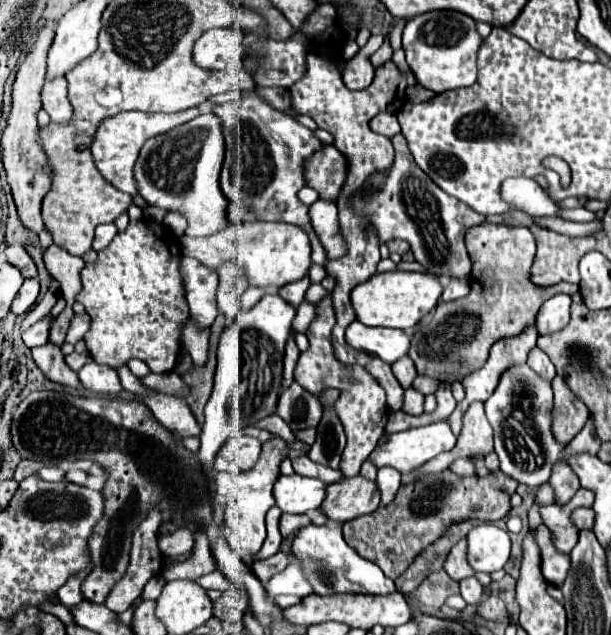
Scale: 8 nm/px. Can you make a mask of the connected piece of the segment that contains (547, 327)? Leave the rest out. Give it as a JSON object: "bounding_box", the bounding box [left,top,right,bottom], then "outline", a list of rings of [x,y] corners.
{"bounding_box":[534,294,570,336],"outline":[[[556,294],[542,304],[534,324],[538,326],[538,332],[546,336],[546,334],[562,330],[568,324],[568,320],[570,320],[570,296]]]}

